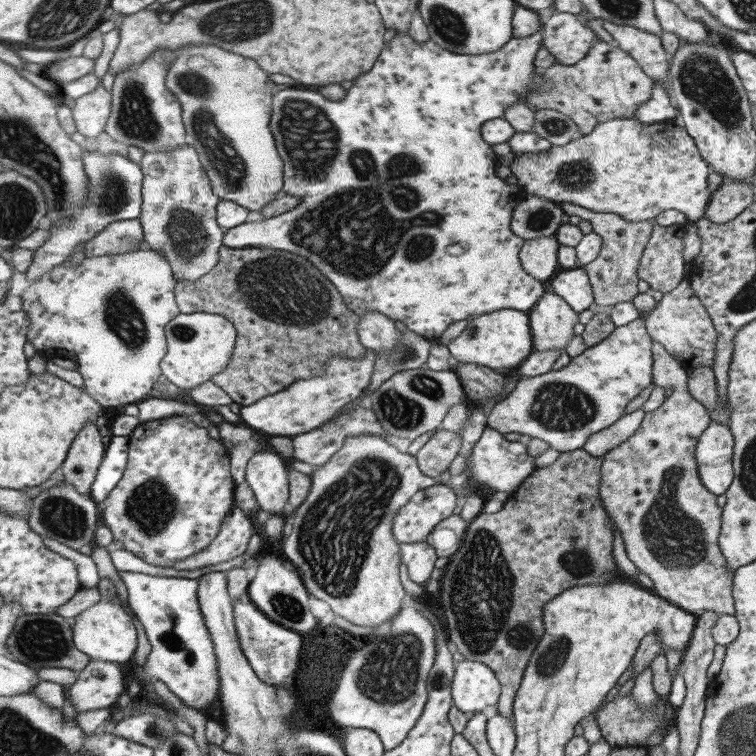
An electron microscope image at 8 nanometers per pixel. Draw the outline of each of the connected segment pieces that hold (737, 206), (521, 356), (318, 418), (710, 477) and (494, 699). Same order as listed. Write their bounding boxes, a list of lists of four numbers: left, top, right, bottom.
[[704,180,752,224],[448,309,534,371],[239,349,376,436],[694,420,733,494],[452,658,502,715]]

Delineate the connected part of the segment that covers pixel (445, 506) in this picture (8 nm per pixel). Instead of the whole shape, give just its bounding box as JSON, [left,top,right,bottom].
[394,484,459,543]

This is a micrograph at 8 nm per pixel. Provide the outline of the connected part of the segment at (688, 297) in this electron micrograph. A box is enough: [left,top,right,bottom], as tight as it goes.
[641,276,716,369]

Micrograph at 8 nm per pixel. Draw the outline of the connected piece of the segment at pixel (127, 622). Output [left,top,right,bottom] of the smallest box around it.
[72,600,139,664]

